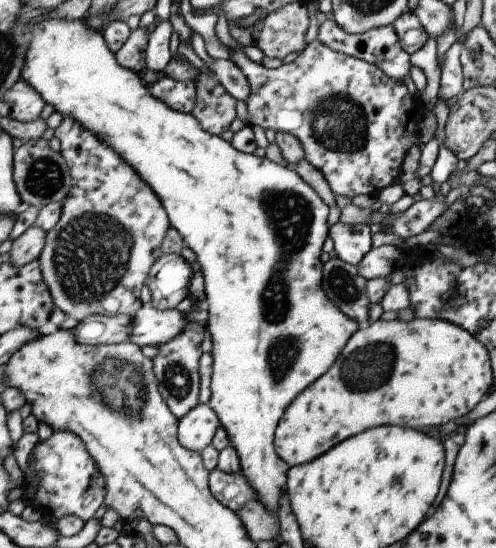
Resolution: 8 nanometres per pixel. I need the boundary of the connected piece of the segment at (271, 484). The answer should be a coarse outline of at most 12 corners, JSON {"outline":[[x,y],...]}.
{"outline":[[82,19],[19,79],[109,145],[200,265],[207,405],[276,514],[292,399],[360,327],[329,207],[167,107]]}

